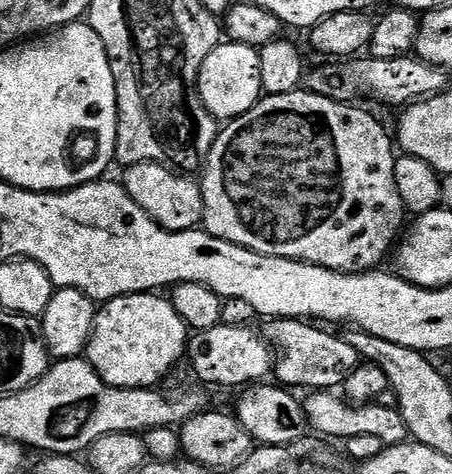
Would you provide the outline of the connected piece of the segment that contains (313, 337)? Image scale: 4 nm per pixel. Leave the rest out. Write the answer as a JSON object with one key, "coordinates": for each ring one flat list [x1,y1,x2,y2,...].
{"coordinates":[[273,318,262,324,264,340,277,352,274,377,284,387,300,386,303,392,331,392,342,387,343,381,361,365,361,359,353,344,349,344,346,337,339,335,338,338,337,335,330,334,327,331,330,329,320,328,310,321,297,318]]}

